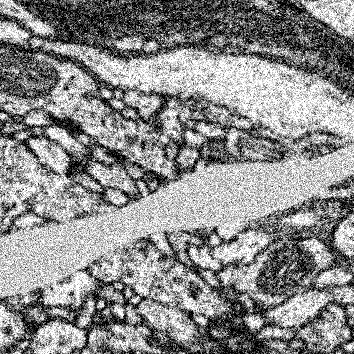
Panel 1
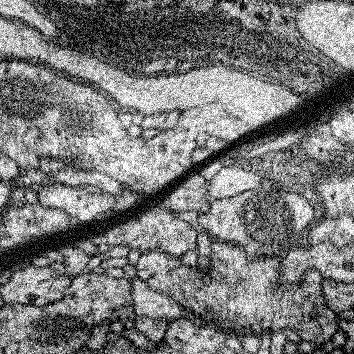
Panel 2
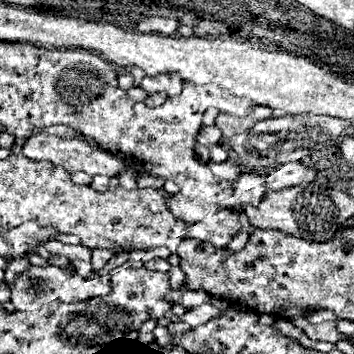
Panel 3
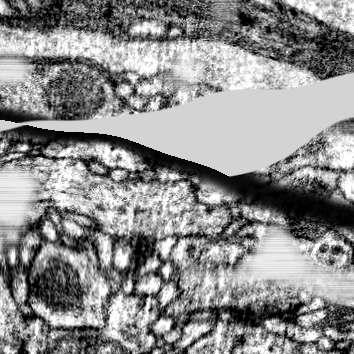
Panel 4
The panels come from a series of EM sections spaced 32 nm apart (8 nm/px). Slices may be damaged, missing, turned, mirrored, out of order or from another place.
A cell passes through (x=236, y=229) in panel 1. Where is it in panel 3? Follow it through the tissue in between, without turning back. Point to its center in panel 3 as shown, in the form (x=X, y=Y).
(x=228, y=171)

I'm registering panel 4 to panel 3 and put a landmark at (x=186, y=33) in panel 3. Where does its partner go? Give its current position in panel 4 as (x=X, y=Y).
(x=175, y=34)

